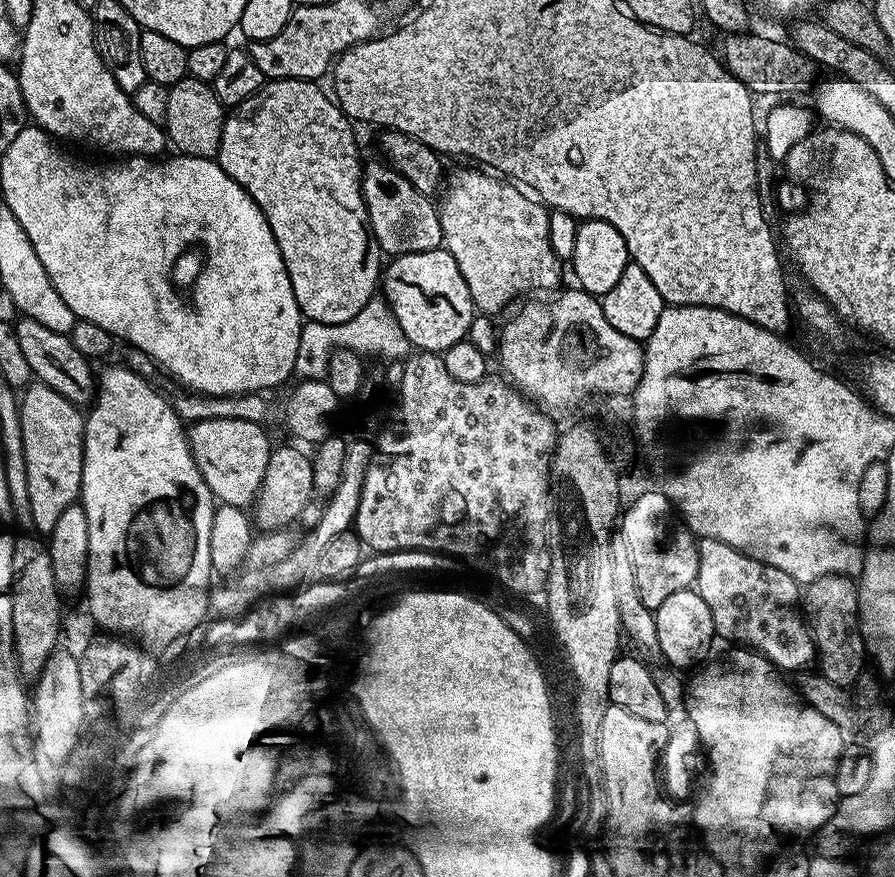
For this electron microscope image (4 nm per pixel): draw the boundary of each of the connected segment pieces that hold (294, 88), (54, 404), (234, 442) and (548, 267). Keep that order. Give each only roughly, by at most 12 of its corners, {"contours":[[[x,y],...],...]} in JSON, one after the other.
{"contours":[[[310,80],[225,115],[305,321],[350,322],[382,253],[353,121]],[[58,390],[19,397],[30,514],[42,534],[77,503],[85,413]],[[197,420],[188,445],[220,504],[255,505],[273,450],[263,423]],[[479,167],[438,211],[473,309],[559,289],[549,209]]]}

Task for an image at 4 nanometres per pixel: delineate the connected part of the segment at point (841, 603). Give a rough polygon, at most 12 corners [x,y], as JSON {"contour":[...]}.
{"contour":[[857,581],[802,592],[819,675],[851,689],[866,667]]}

